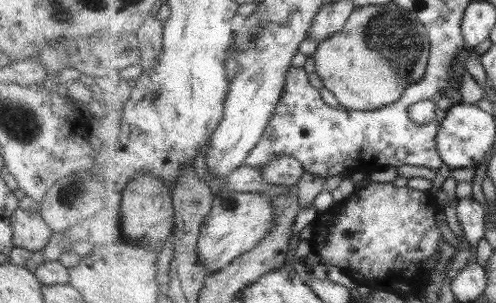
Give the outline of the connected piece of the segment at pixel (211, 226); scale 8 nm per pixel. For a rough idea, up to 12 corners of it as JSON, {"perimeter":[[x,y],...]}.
{"perimeter":[[220,190],[198,237],[214,276],[273,227],[269,195]]}

